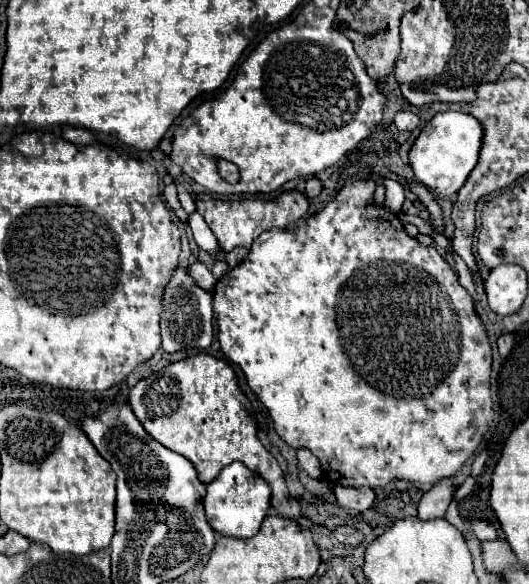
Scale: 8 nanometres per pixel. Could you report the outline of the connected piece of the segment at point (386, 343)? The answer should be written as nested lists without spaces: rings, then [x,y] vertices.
[[[355,180],[343,186],[343,190],[321,212],[311,216],[305,228],[295,232],[269,230],[263,232],[251,246],[247,258],[235,268],[227,270],[213,288],[213,312],[217,322],[217,340],[223,354],[241,366],[251,390],[261,404],[269,410],[277,434],[293,448],[311,450],[319,462],[323,476],[335,486],[387,486],[393,480],[409,480],[435,484],[443,478],[451,478],[471,458],[493,420],[493,402],[489,392],[491,378],[491,344],[473,310],[473,300],[459,284],[457,274],[439,256],[433,246],[421,246],[411,238],[395,212],[373,202],[377,184],[373,180]]]

